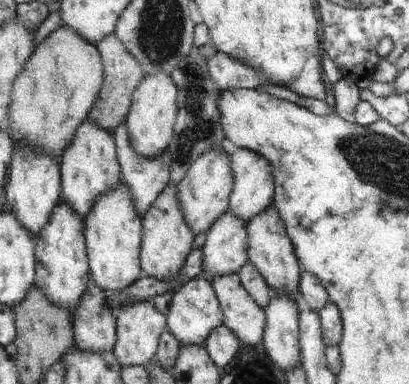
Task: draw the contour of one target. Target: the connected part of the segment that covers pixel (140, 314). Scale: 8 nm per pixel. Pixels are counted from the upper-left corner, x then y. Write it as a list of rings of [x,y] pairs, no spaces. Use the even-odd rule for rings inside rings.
[[[139,301],[139,303],[131,303],[129,307],[116,307],[112,309],[113,316],[116,317],[118,329],[118,343],[113,353],[120,361],[121,368],[131,367],[131,365],[149,367],[157,358],[160,350],[160,338],[168,326],[168,319],[161,311],[157,311],[157,307],[152,301]]]

